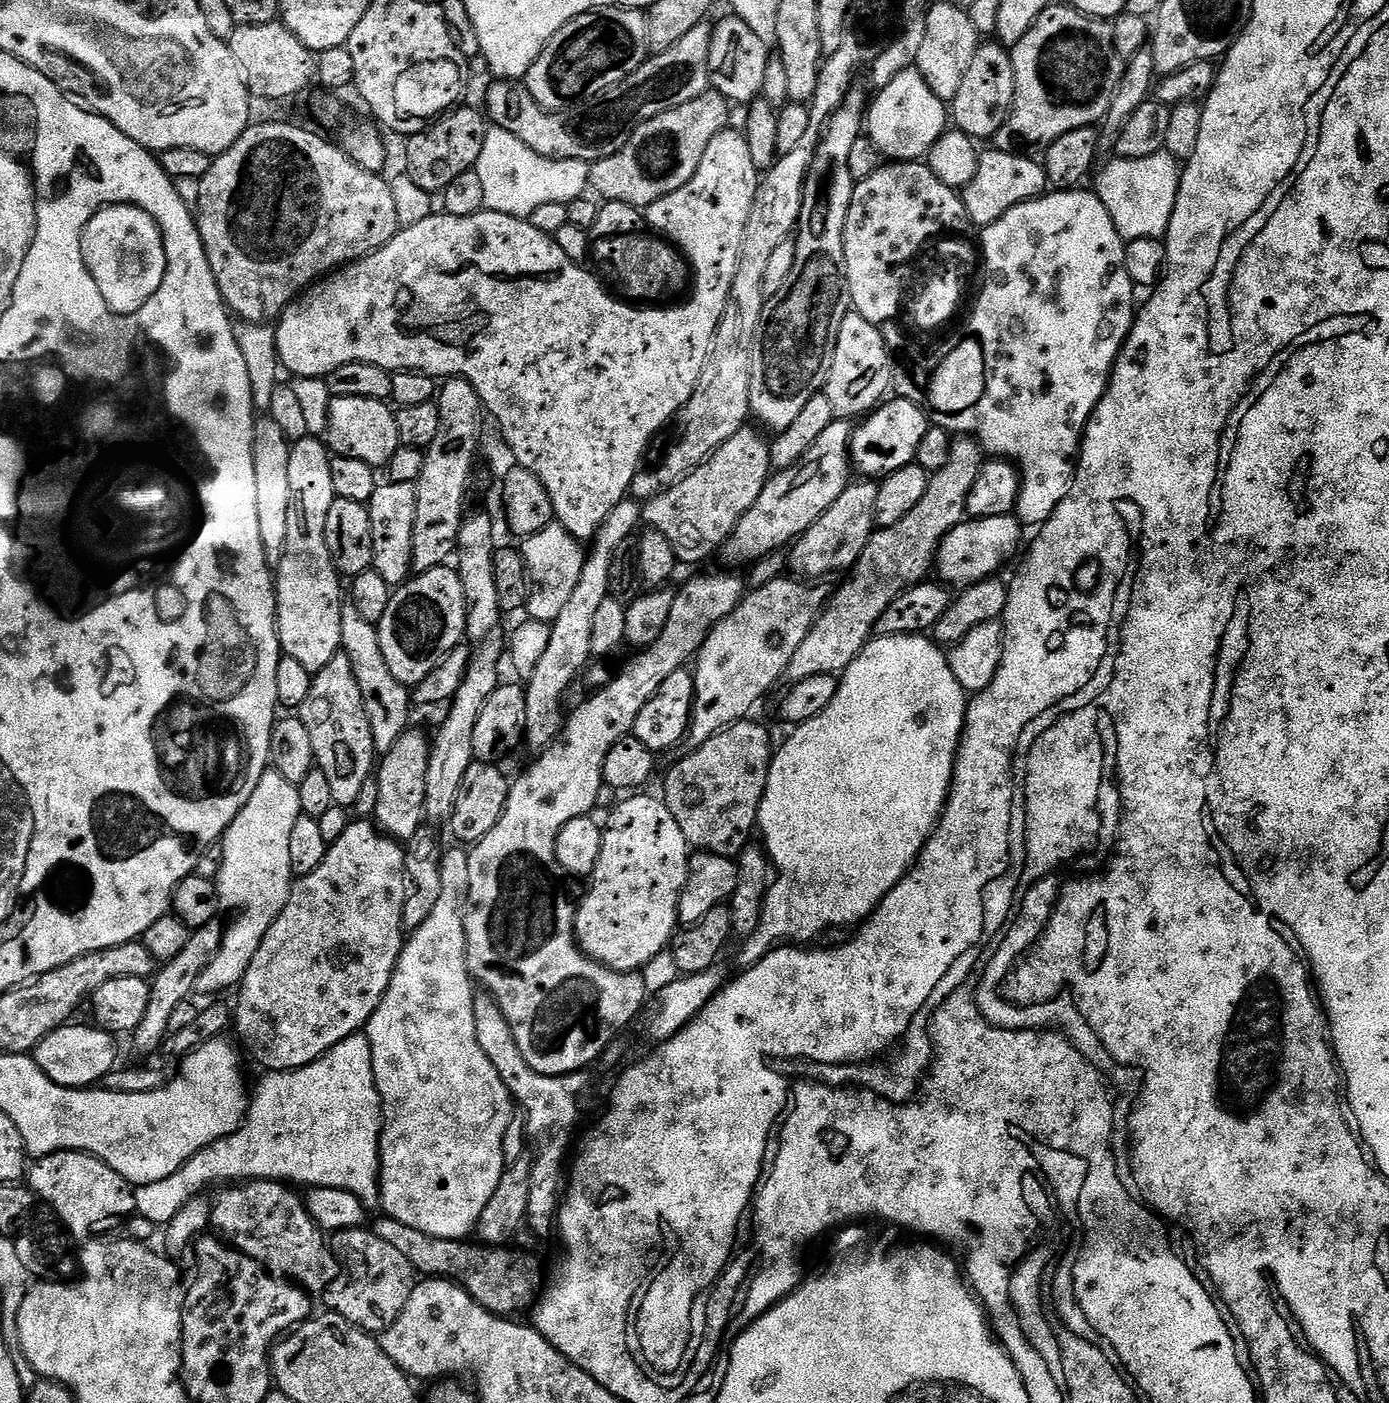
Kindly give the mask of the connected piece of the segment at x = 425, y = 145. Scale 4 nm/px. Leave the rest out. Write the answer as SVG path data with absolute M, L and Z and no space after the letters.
M457 107L455 110L439 117L436 123L431 124L426 131L407 137L408 167L406 167L406 173L425 194L443 193L444 188L450 186L450 182L454 182L454 178L458 178L458 174L466 174L466 170L475 168L478 162L478 154L482 154L482 145L486 143L490 121L481 109L479 112L476 108L464 107Z

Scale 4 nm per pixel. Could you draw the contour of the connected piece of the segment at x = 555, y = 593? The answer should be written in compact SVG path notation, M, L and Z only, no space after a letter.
M558 522L548 524L542 530L538 530L538 534L523 537L522 544L528 571L527 615L533 620L551 624L558 618L558 614L562 614L572 591L578 587L578 578L582 574L586 555L585 549L581 541L573 538L570 530L566 530Z

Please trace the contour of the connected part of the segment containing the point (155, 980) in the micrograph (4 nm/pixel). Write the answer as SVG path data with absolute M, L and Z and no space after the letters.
M219 919L210 921L206 926L195 929L189 935L186 947L174 958L163 961L156 975L151 977L150 983L152 990L150 992L150 1002L146 1006L146 1014L142 1017L142 1022L138 1022L135 1032L131 1033L130 1040L136 1047L136 1052L140 1056L148 1056L151 1052L160 1052L162 1045L170 1035L168 1023L178 1006L189 1003L190 997L196 992L196 983L206 970L206 966L211 962L220 944L224 940L226 931L225 925Z

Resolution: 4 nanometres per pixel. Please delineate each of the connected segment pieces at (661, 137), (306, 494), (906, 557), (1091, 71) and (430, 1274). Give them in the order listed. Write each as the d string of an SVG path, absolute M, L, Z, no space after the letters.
M709 90L698 94L698 98L690 98L690 102L682 102L682 106L674 106L674 110L666 110L662 114L658 114L654 118L650 118L646 122L642 122L642 126L638 126L638 130L634 130L634 134L630 138L630 142L626 142L626 146L622 146L622 150L618 150L618 154L614 154L610 158L602 158L595 161L590 168L590 184L594 189L595 195L603 198L605 201L613 200L614 202L626 202L632 208L648 210L651 204L656 204L659 200L667 201L674 194L674 190L680 190L689 187L692 184L694 174L698 170L698 166L702 162L702 154L706 154L706 146L710 146L710 142L717 136L719 132L725 131L728 128L728 110L730 102L721 92Z
M307 435L295 441L290 450L290 518L286 546L280 563L274 568L276 585L276 632L280 635L280 646L283 655L295 658L299 664L313 674L320 672L330 658L340 651L342 638L342 610L340 609L340 583L342 577L336 571L330 558L330 550L326 550L326 517L330 515L330 506L336 501L334 481L330 474L332 456L323 439L315 435Z
M960 434L953 439L950 446L950 458L946 466L942 466L942 470L929 475L926 494L922 494L918 506L914 506L914 510L910 510L906 518L894 522L894 526L876 528L866 542L866 550L862 550L862 554L847 573L848 581L833 596L831 593L827 597L824 611L814 622L810 634L806 634L802 646L794 650L794 658L786 673L787 679L790 678L789 681L792 684L802 682L806 678L814 678L814 674L830 674L831 676L843 674L850 666L850 662L854 662L854 658L858 658L858 654L866 647L868 641L873 639L878 618L882 618L882 614L889 609L890 602L894 602L894 598L898 598L916 584L925 583L929 579L942 538L946 538L946 534L950 534L954 526L963 524L966 519L970 490L974 490L974 482L978 482L978 474L985 463L986 453L976 441L975 436Z
M1054 2L1049 8L1042 10L1042 14L1034 22L1031 30L1018 43L1011 45L1010 51L1016 62L1016 97L1014 98L1014 106L1006 126L1002 126L1000 133L994 137L995 147L999 151L1016 152L1017 150L1032 150L1028 148L1043 150L1050 147L1058 138L1062 138L1062 134L1070 134L1070 130L1099 125L1099 120L1101 123L1107 117L1110 106L1114 102L1114 94L1118 94L1118 86L1122 82L1122 74L1126 67L1125 57L1120 56L1114 46L1114 34L1112 33L1112 26L1109 21L1099 20L1093 16L1082 14L1078 10L1074 10L1067 2Z
M387 1214L381 1217L381 1220L374 1225L374 1231L378 1238L382 1238L382 1242L390 1242L394 1250L399 1250L405 1256L406 1262L413 1264L417 1273L428 1278L447 1278L456 1281L457 1284L463 1284L480 1301L486 1311L494 1312L505 1318L512 1318L517 1315L515 1312L525 1311L524 1313L527 1313L540 1299L542 1289L546 1284L546 1276L544 1280L543 1274L540 1273L540 1264L534 1257L527 1256L524 1252L515 1252L512 1246L485 1246L479 1242L468 1244L467 1239L447 1240L430 1234L422 1234L422 1230L414 1230L402 1222L393 1220Z

